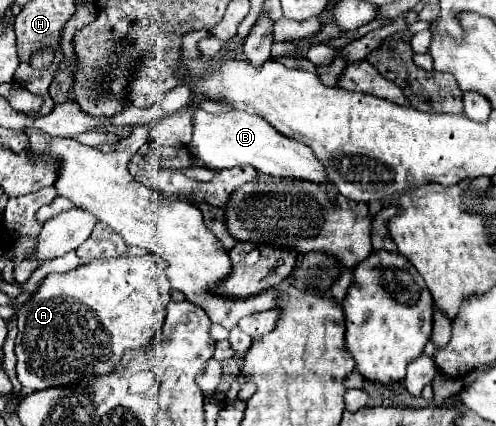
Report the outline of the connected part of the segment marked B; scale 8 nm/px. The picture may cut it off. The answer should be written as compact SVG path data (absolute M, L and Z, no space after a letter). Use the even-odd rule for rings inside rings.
M197 110L193 114L193 138L189 146L195 152L195 156L213 170L225 170L233 166L253 166L257 172L271 176L329 182L323 168L319 168L319 160L305 144L281 136L263 118L239 110L223 114L207 114L205 110Z

